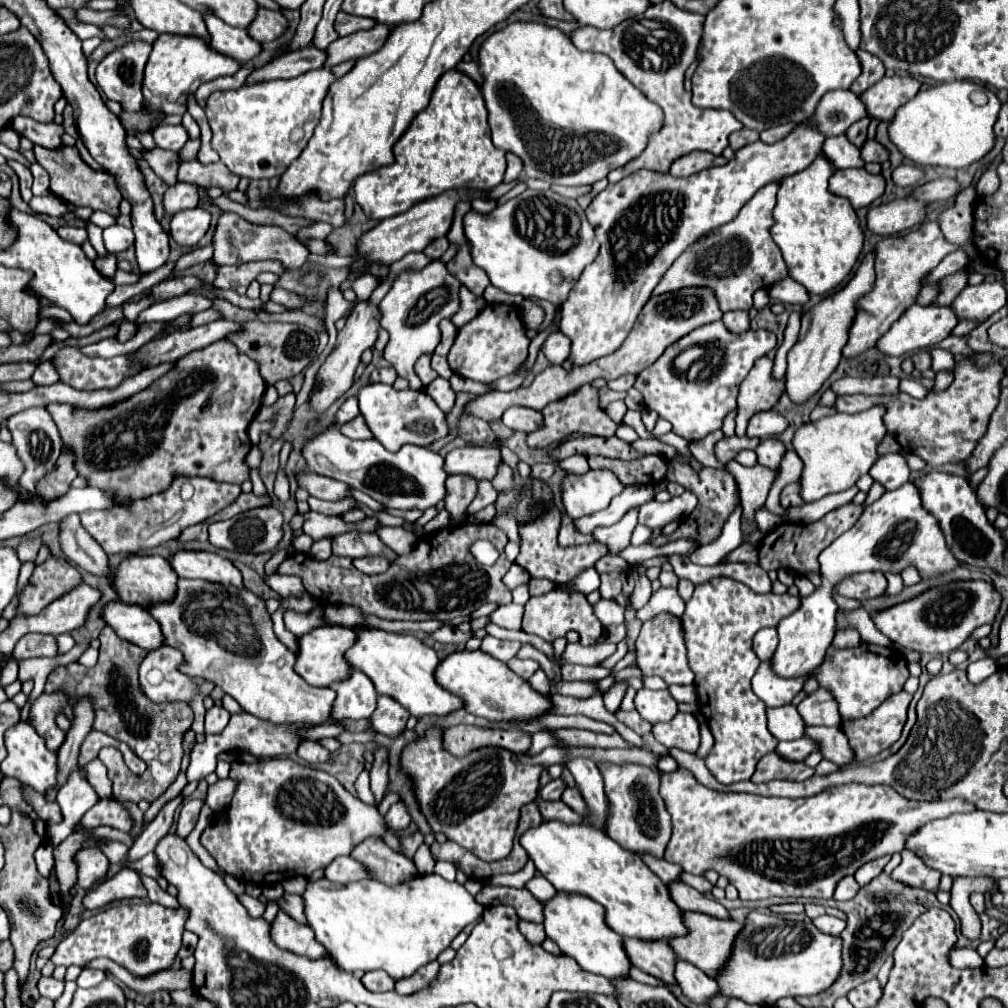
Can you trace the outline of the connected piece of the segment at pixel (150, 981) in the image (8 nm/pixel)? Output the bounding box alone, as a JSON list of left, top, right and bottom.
[90,959,192,993]

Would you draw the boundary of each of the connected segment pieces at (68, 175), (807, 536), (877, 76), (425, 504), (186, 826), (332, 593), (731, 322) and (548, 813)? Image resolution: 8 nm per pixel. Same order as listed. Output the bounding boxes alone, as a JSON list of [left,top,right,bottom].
[[34,147,122,215],[760,503,862,575],[850,51,886,95],[304,425,448,511],[176,799,202,839],[278,523,512,621],[722,311,750,333],[534,795,582,823]]

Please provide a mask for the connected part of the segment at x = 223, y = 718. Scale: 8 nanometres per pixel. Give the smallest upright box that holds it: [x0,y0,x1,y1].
[206,705,230,733]

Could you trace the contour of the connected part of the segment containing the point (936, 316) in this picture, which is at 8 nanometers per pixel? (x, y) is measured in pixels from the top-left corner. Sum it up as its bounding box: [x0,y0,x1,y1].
[876,303,958,355]

